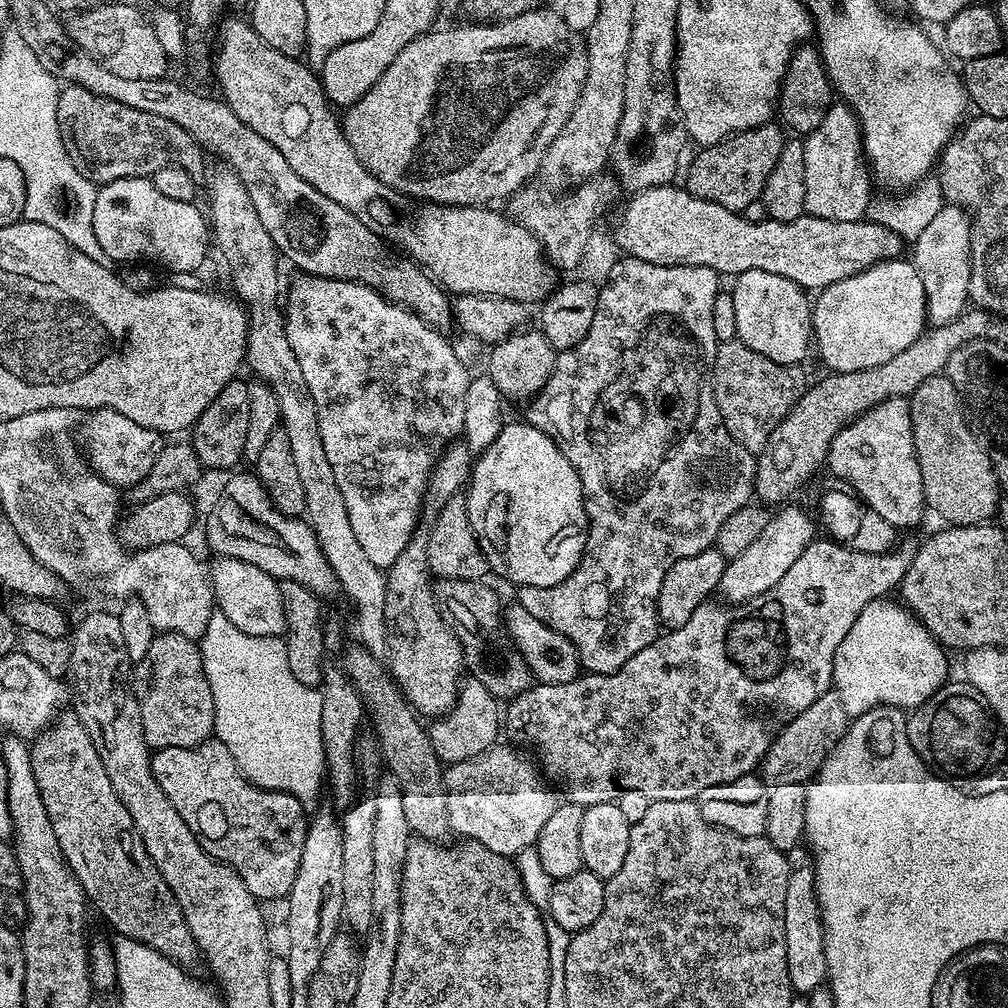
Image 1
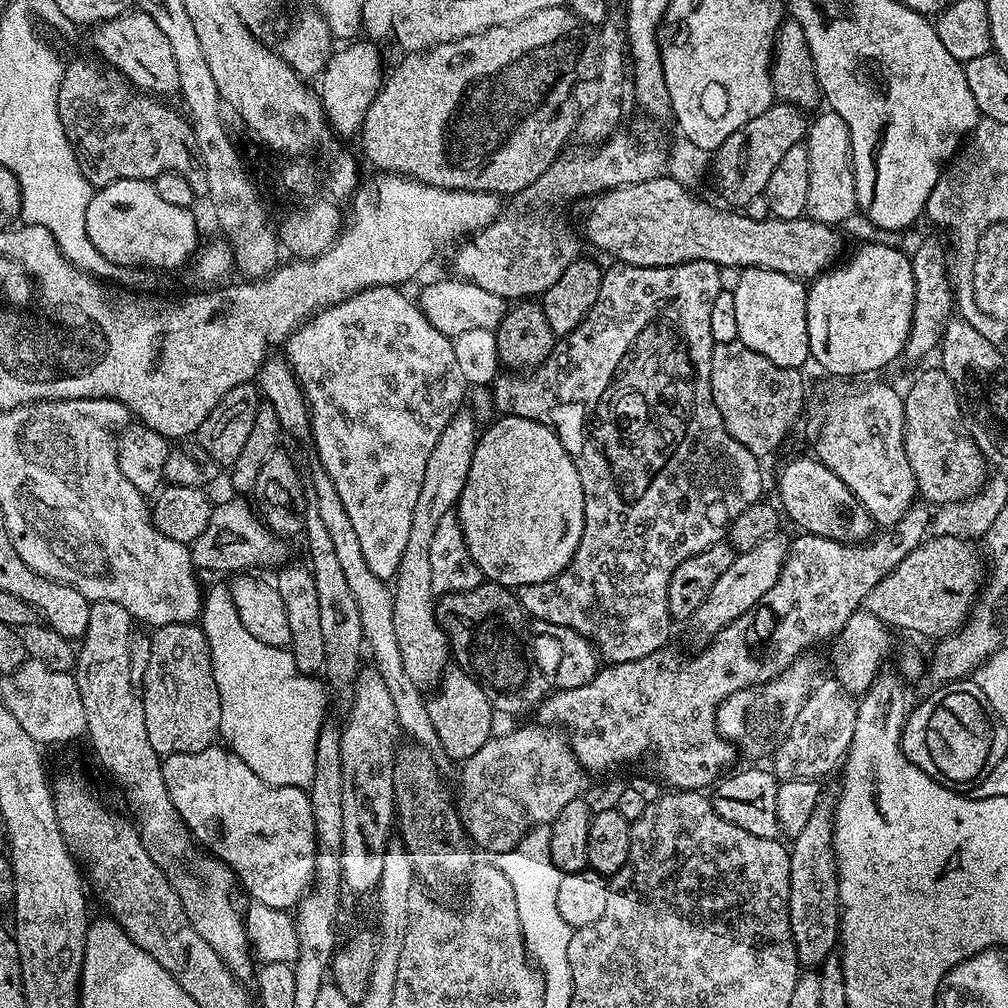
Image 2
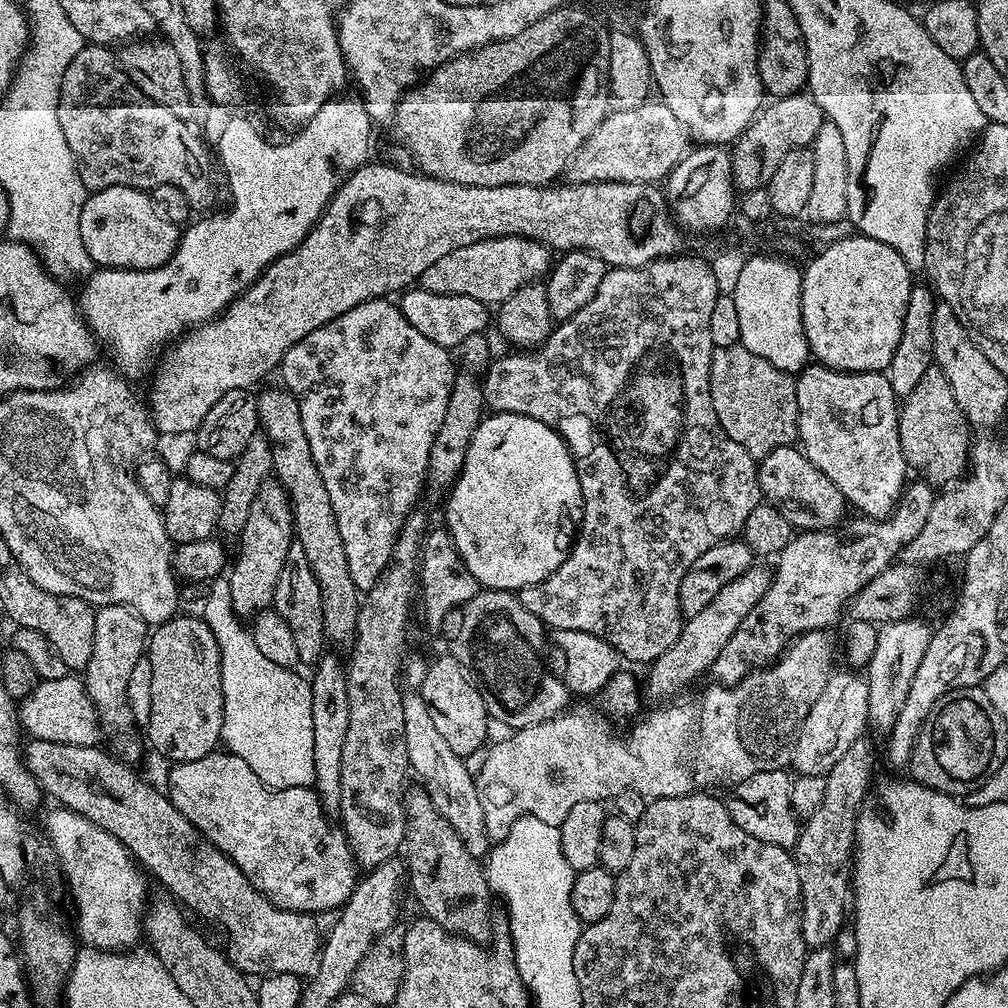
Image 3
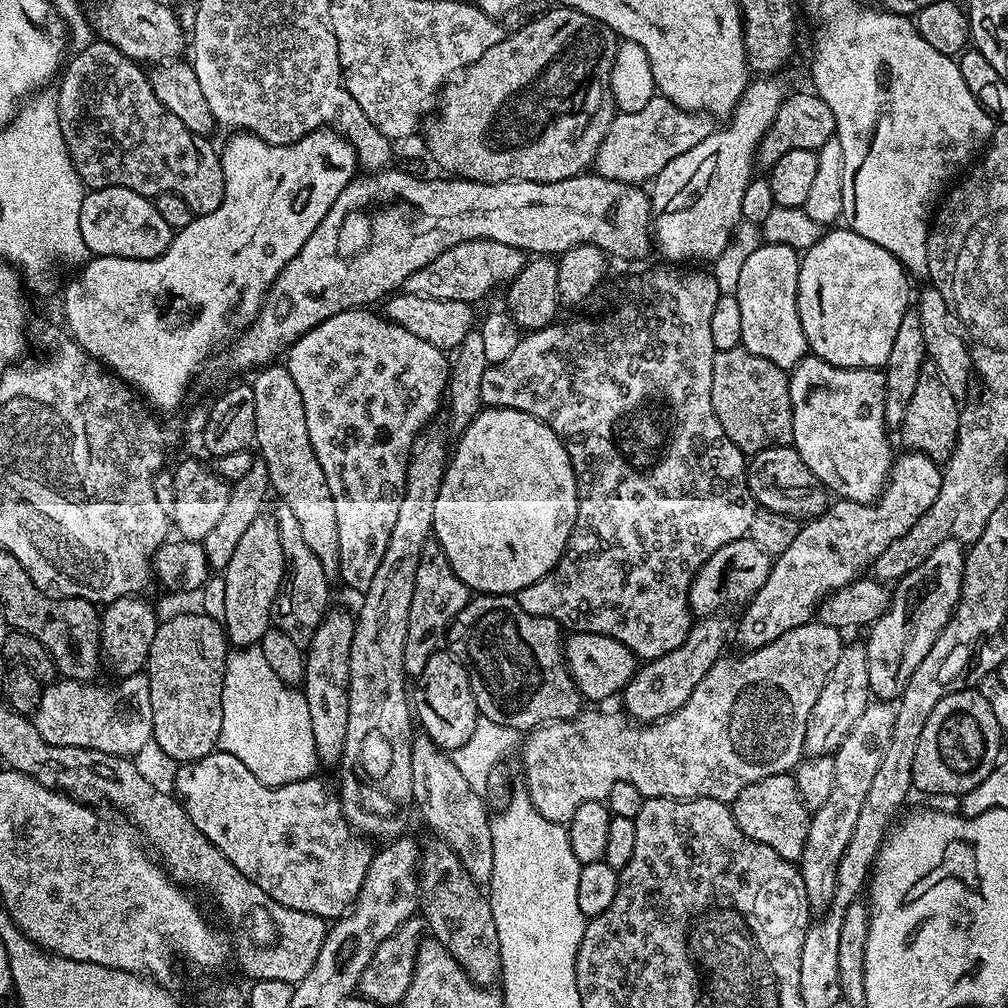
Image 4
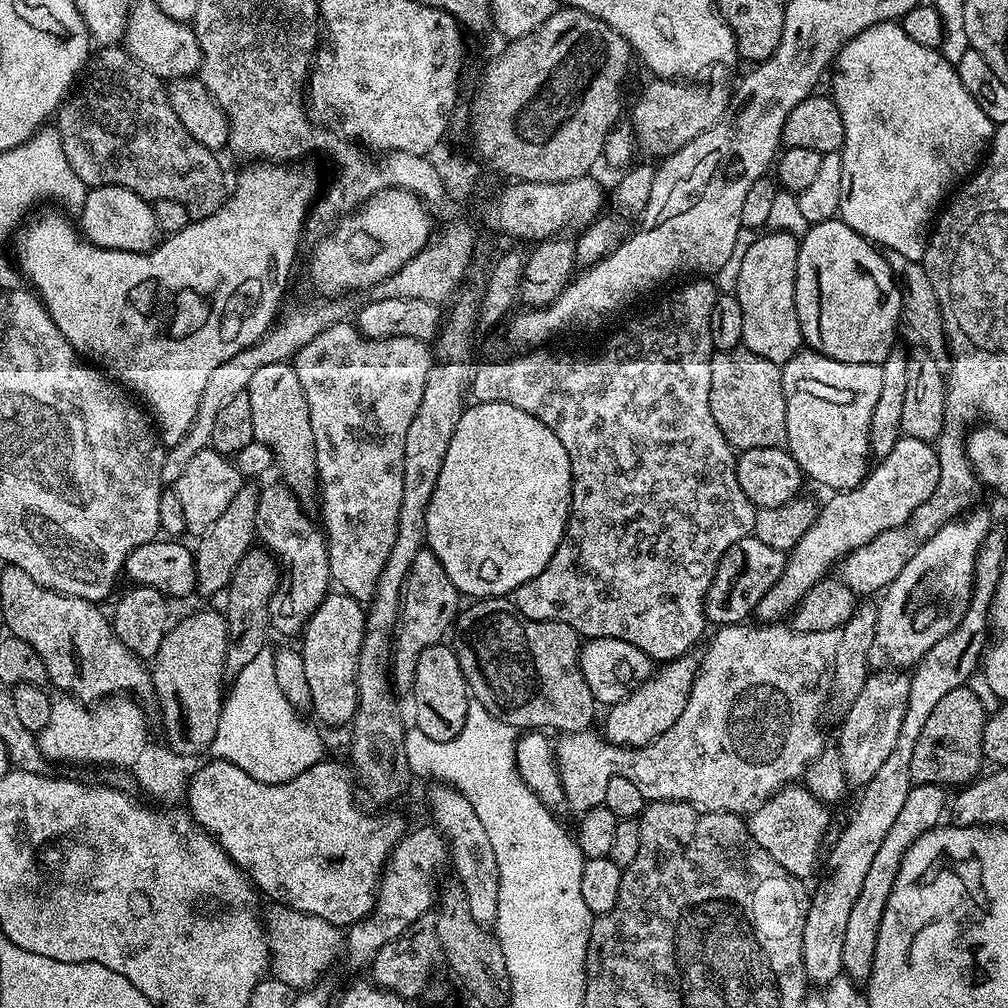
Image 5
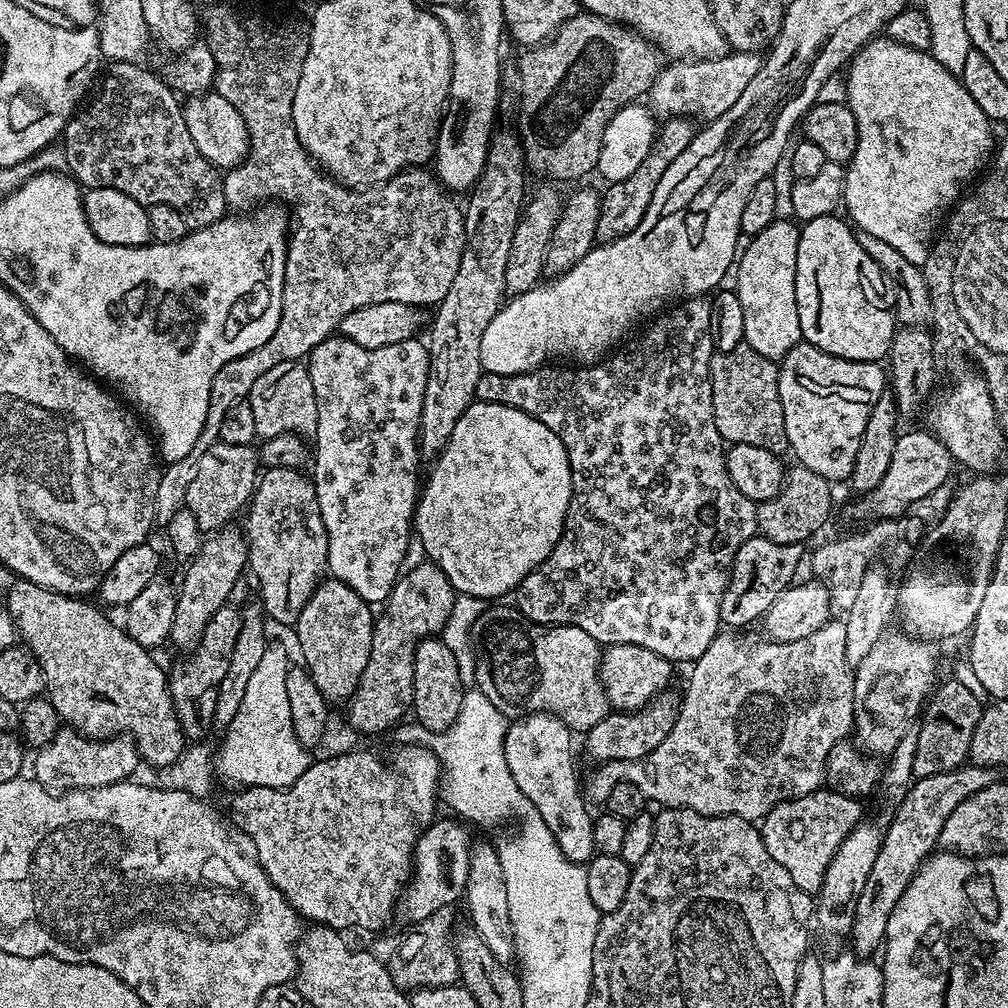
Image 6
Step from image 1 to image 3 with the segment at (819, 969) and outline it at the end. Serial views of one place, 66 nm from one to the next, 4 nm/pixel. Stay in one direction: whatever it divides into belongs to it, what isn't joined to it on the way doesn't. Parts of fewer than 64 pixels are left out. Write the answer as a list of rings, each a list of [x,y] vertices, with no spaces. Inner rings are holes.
[[[861,738],[834,762],[824,777],[826,794],[818,810],[804,821],[796,839],[794,855],[800,883],[800,925],[809,949],[822,948],[835,941],[845,927],[844,911],[850,908],[850,865],[854,860],[856,818],[865,803],[868,783],[872,780],[872,744]]]

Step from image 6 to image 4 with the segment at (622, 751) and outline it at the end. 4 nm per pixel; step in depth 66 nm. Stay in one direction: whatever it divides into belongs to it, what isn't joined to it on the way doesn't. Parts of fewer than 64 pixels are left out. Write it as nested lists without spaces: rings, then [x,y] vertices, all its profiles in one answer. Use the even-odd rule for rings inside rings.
[[[719,615],[697,619],[686,634],[682,646],[670,650],[670,654],[641,663],[637,667],[635,676],[622,693],[625,708],[623,711],[633,721],[641,725],[655,724],[657,720],[673,716],[690,698],[690,694],[694,694],[694,686],[698,686],[698,682],[706,678],[710,666],[714,666],[714,662],[725,655],[724,643],[728,640],[728,628],[720,619]]]

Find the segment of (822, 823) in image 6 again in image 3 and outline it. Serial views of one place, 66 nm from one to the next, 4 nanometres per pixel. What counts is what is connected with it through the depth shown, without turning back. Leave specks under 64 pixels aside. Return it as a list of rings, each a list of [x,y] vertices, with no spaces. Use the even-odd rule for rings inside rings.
[[[783,768],[754,774],[754,778],[746,778],[746,782],[731,789],[729,796],[732,797],[727,797],[726,803],[730,818],[734,818],[734,822],[746,830],[746,834],[754,834],[754,838],[770,842],[770,846],[792,850],[796,847],[802,824],[790,802],[793,777],[788,774]]]

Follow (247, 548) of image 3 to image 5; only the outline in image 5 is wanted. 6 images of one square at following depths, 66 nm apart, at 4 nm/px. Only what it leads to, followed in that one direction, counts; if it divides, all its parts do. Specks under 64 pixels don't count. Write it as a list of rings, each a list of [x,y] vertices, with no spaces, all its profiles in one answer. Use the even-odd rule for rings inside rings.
[[[253,547],[238,562],[238,570],[234,570],[232,581],[227,586],[226,597],[228,605],[222,608],[224,618],[228,621],[228,649],[226,650],[226,672],[229,677],[234,678],[242,670],[242,666],[247,666],[253,661],[257,654],[262,654],[269,647],[268,632],[270,633],[270,598],[274,590],[280,585],[280,565],[277,557],[263,547]]]

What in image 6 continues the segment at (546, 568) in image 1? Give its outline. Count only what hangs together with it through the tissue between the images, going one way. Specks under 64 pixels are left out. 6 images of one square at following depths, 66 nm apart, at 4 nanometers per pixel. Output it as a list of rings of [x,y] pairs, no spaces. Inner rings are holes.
[[[473,402],[458,418],[454,434],[431,465],[428,481],[418,492],[414,536],[431,563],[446,574],[457,593],[492,602],[495,596],[515,593],[516,587],[554,550],[564,529],[572,497],[568,452],[558,434],[538,418],[505,404]]]

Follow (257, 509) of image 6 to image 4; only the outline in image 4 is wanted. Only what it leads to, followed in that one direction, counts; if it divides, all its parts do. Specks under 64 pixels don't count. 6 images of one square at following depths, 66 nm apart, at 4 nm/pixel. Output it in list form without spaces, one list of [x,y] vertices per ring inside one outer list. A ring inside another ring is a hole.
[[[277,503],[275,505],[274,519],[278,526],[278,538],[282,538],[282,550],[284,551],[284,585],[280,588],[280,593],[276,596],[276,605],[272,607],[272,622],[275,631],[286,634],[286,638],[290,638],[290,642],[294,642],[299,648],[307,649],[308,643],[314,638],[314,630],[318,630],[318,626],[324,621],[324,616],[330,611],[328,604],[328,580],[329,573],[322,570],[322,564],[318,562],[318,558],[310,550],[310,546],[306,546],[305,539],[302,538],[302,529],[298,526],[298,521],[294,519],[294,513],[290,511],[290,506]]]

